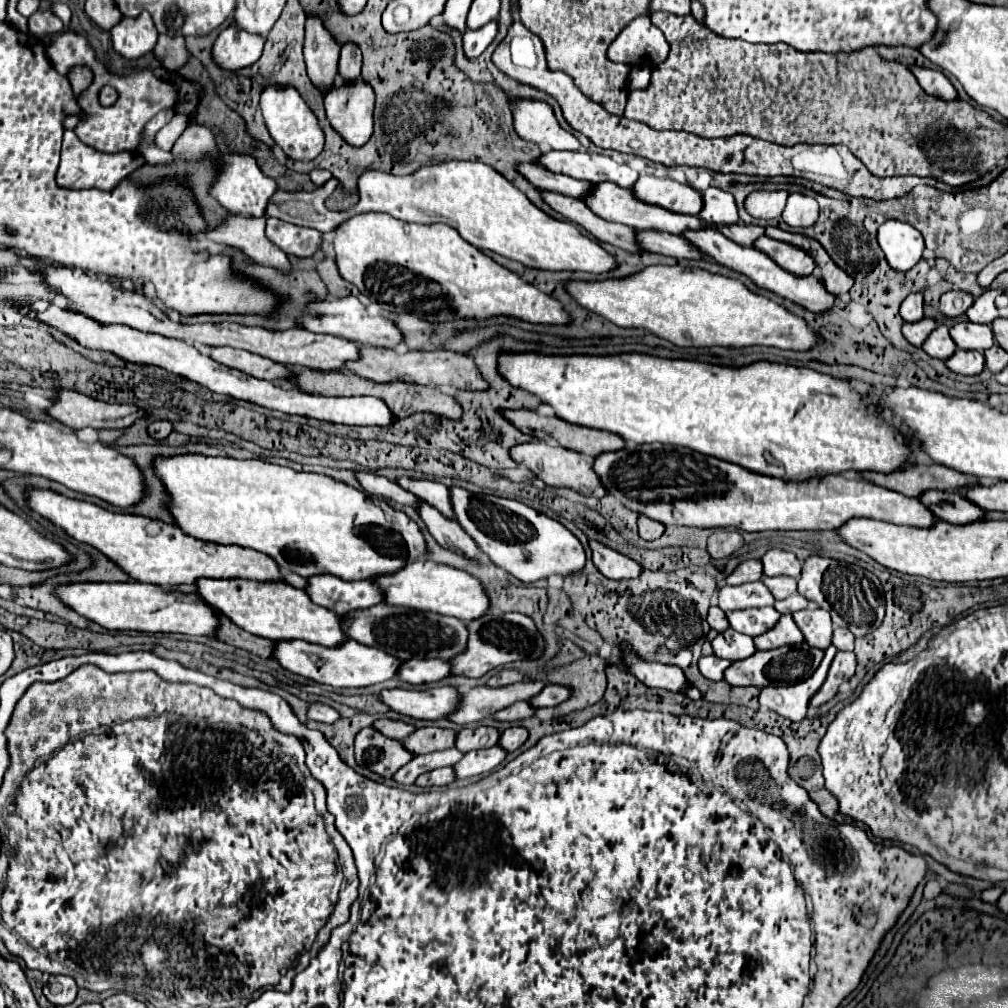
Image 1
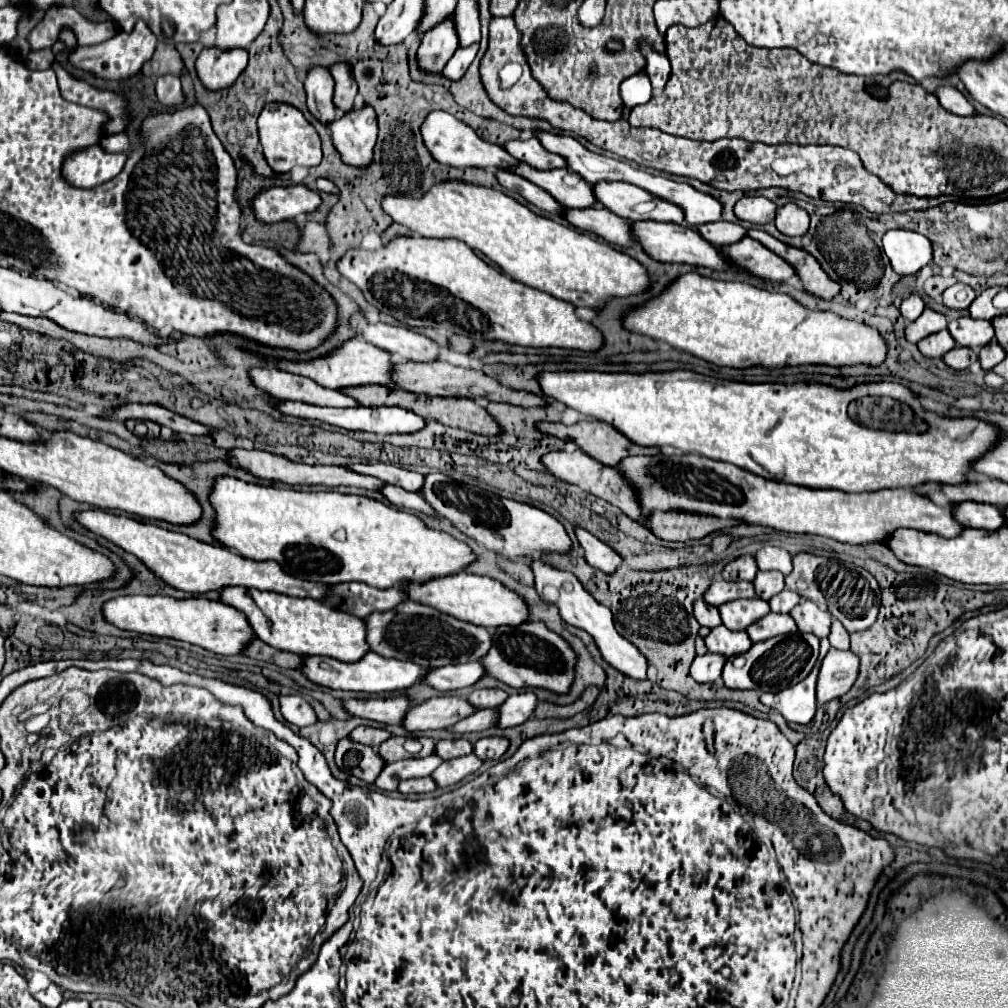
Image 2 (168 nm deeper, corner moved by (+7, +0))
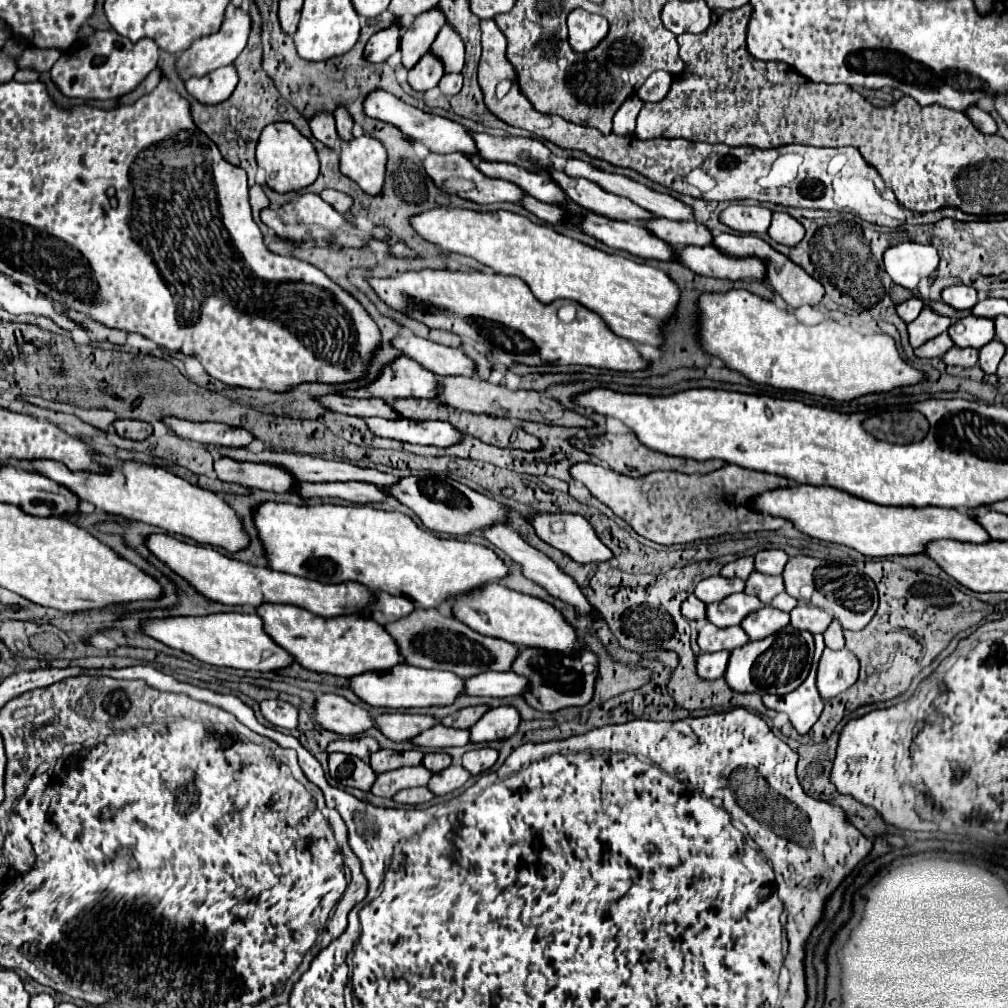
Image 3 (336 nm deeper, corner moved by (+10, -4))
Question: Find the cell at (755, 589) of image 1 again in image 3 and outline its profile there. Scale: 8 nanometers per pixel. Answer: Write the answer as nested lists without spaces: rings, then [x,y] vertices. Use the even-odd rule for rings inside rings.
[[[721,575],[703,579],[697,589],[695,589],[695,597],[701,599],[705,605],[709,603],[717,603],[719,599],[725,599],[733,593],[741,593],[745,591],[745,581],[741,579],[723,579]]]

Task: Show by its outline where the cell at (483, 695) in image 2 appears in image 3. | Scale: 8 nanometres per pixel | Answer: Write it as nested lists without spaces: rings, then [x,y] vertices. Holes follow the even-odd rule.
[[[477,705],[477,707],[463,707],[451,715],[447,715],[441,723],[447,727],[471,727],[475,725],[483,713],[489,709],[489,705]]]

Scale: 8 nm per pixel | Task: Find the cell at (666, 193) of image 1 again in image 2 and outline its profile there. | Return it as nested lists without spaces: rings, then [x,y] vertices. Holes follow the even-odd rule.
[[[596,183],[592,191],[600,205],[628,221],[652,219],[678,225],[684,221],[680,207],[672,207],[672,203],[664,203],[664,199],[656,199],[630,183]]]

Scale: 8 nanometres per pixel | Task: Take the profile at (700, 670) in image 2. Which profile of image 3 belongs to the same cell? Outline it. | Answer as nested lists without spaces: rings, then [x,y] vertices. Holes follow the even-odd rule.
[[[729,651],[699,655],[695,663],[695,671],[697,675],[701,675],[701,679],[709,679],[709,681],[721,679],[727,667],[727,659],[729,659]]]

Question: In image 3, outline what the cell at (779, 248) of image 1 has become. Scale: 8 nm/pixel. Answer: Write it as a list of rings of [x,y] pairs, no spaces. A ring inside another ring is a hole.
[[[715,245],[679,249],[677,259],[681,265],[705,277],[719,277],[719,279],[731,279],[731,281],[741,281],[745,277],[751,277],[757,281],[767,279],[767,267],[763,259],[755,255],[729,257]]]

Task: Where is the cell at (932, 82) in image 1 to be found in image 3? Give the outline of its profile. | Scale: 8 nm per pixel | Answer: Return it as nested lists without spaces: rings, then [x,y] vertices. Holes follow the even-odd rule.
[[[971,107],[969,111],[965,111],[965,115],[973,121],[973,125],[975,125],[981,133],[997,133],[997,125],[995,125],[995,121],[993,121],[991,115],[985,113],[983,109],[979,109],[979,107]]]

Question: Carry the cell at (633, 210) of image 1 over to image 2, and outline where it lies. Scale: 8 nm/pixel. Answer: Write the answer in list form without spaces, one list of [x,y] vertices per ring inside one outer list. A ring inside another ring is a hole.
[[[520,163],[514,167],[508,167],[508,171],[542,187],[564,207],[596,205],[596,199],[592,199],[592,185],[584,183],[584,179],[580,179],[580,175],[572,175],[568,169],[538,171],[526,163]]]

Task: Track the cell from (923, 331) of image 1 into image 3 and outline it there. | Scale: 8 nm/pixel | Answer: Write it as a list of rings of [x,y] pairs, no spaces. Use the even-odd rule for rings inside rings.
[[[923,307],[921,315],[913,323],[907,325],[911,347],[921,347],[925,341],[929,341],[929,339],[945,333],[949,329],[949,325],[951,325],[949,317],[937,315],[929,307]]]

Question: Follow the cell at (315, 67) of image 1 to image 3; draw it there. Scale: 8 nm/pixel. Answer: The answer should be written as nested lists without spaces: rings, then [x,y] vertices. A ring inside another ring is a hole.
[[[319,111],[309,119],[313,137],[319,139],[321,143],[325,143],[327,147],[333,147],[337,141],[337,131],[335,131],[335,119],[333,113],[329,111]]]

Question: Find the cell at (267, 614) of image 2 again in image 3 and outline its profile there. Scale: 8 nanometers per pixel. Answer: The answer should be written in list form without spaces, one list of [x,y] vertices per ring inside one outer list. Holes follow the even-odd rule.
[[[267,603],[265,607],[257,607],[255,613],[263,619],[265,633],[279,647],[285,647],[285,651],[289,651],[289,655],[293,655],[293,659],[305,669],[331,673],[339,677],[353,677],[369,669],[385,671],[397,663],[403,663],[395,641],[373,619],[361,615],[325,619],[297,605],[277,605],[277,603]]]

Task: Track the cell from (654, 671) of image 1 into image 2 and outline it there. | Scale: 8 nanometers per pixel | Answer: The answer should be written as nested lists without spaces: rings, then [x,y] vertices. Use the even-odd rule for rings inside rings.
[[[532,559],[530,561],[530,569],[534,573],[534,587],[538,591],[538,595],[548,601],[554,603],[560,609],[562,619],[572,625],[572,627],[580,627],[586,633],[590,633],[602,653],[602,657],[620,673],[632,677],[632,679],[646,679],[646,657],[630,643],[626,641],[622,635],[618,635],[616,627],[614,627],[614,619],[612,619],[612,611],[604,605],[600,605],[578,581],[578,577],[570,571],[560,571],[540,559]]]

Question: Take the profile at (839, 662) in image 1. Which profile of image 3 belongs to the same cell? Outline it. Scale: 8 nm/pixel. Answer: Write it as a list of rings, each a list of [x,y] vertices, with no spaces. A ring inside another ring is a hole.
[[[825,649],[817,669],[817,689],[825,701],[847,691],[859,677],[859,659],[849,651]]]

